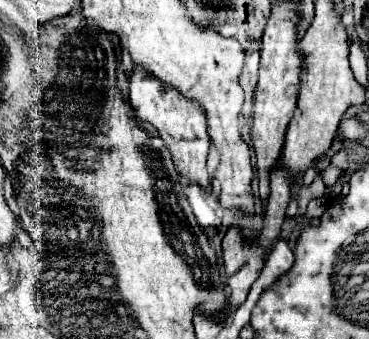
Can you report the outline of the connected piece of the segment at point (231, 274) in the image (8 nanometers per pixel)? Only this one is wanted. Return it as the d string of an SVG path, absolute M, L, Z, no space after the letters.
M230 229L224 237L224 267L228 285L232 289L228 297L228 305L224 313L234 311L238 305L246 301L248 289L258 279L262 271L262 247L250 247L244 243L244 237L238 233L238 229Z

